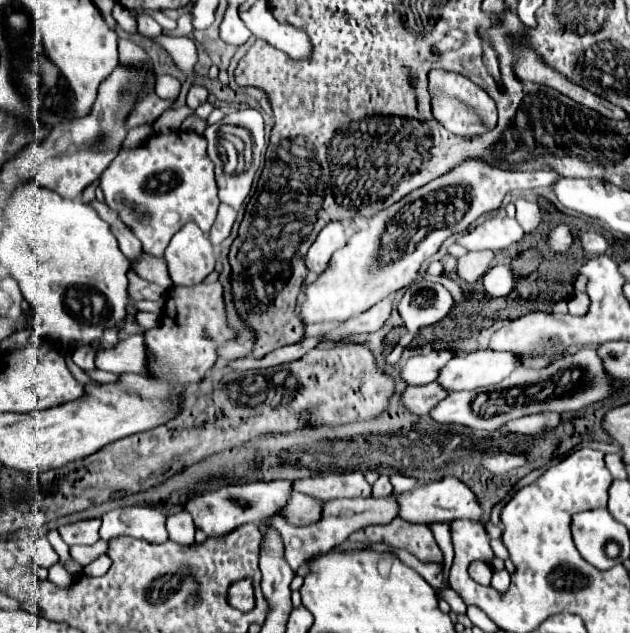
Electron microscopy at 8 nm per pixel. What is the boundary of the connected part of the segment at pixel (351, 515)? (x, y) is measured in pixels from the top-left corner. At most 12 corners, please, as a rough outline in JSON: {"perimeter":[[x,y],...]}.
{"perimeter":[[394,495],[332,499],[310,525],[266,519],[296,571],[350,533],[398,517]]}

